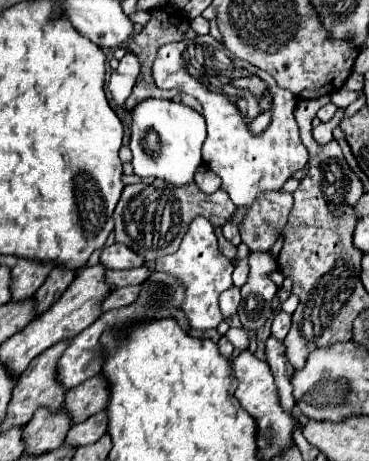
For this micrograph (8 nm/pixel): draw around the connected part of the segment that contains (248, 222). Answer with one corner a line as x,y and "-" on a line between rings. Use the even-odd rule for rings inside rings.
268,191
258,197
240,227
242,241
250,251
268,251
274,247
280,237
278,231
286,225
293,203
292,195
280,191

